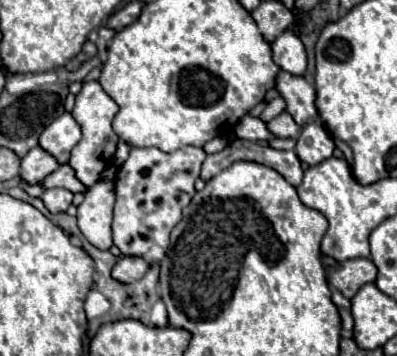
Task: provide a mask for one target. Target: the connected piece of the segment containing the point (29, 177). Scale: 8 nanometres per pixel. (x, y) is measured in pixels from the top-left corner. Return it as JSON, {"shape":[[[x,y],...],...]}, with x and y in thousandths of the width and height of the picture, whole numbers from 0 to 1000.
{"shape":[[[103,410],[73,421],[73,433],[53,449],[53,472],[48,489],[63,511],[73,517],[98,517],[118,489],[139,483],[154,461],[144,455],[144,444],[134,444],[118,421],[103,421]]]}

